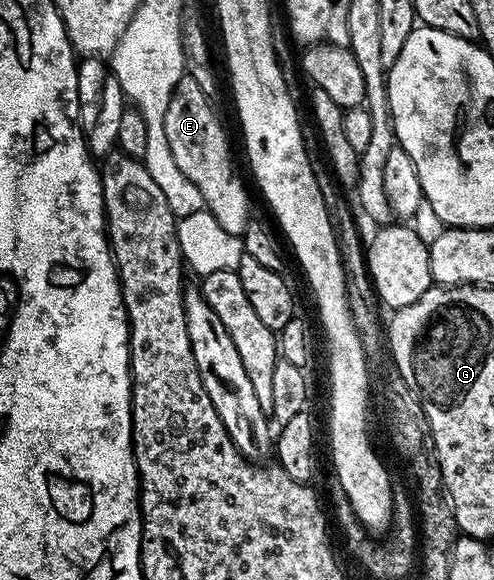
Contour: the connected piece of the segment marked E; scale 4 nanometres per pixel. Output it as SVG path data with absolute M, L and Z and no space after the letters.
M184 76L167 103L167 115L163 119L164 142L171 149L175 163L183 174L202 192L204 208L219 219L221 226L238 235L244 234L249 224L249 193L241 182L239 174L233 170L233 157L229 154L229 137L212 109L210 98L195 83L191 76Z

